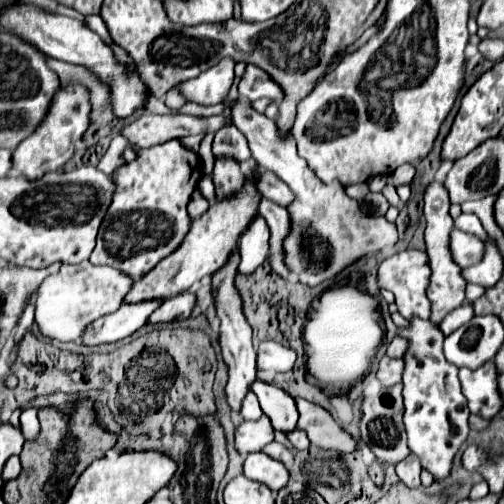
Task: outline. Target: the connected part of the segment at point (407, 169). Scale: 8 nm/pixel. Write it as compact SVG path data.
M409 163L398 167L391 175L386 177L386 183L395 187L403 184L411 184L416 173L416 167Z

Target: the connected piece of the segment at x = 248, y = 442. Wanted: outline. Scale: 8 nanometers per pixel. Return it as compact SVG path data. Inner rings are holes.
M265 415L259 421L243 421L235 429L235 445L241 455L263 451L263 447L269 445L271 441L273 441L273 427Z

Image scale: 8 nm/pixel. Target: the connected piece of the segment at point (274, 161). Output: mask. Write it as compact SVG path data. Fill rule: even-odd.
M237 99L231 105L231 121L247 137L251 155L257 161L257 165L261 169L267 169L267 171L273 171L275 175L279 175L289 185L289 189L295 193L295 201L293 201L293 205L289 205L289 211L269 199L263 199L259 205L259 215L267 221L267 225L271 229L269 265L277 275L287 277L289 269L291 269L299 277L301 283L315 287L327 279L333 279L343 267L351 265L355 259L359 259L367 253L381 251L383 247L387 247L387 245L391 247L397 243L397 229L393 223L389 223L385 217L363 215L363 213L377 213L377 215L387 213L389 203L381 193L369 193L369 197L365 197L359 203L345 195L345 189L339 181L331 181L329 185L323 183L307 167L307 161L297 155L293 137L289 135L289 137L281 139L275 121L265 115L259 115L251 107L251 103L247 103L243 99ZM359 205L361 205L363 213L359 211ZM289 213L291 213L291 221L293 221L291 235L289 235ZM285 261L287 261L289 269L287 269Z

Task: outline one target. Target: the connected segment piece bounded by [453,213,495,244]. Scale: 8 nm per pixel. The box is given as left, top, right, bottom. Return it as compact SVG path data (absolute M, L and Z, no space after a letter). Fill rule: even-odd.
M461 213L455 221L455 227L457 229L461 229L461 231L467 231L467 233L471 233L471 235L477 235L477 237L481 237L483 241L488 241L492 244L495 244L494 240L485 235L485 231L483 231L483 227L481 227L481 223L479 223L479 219L477 217L473 217L473 215L467 215L467 213Z

